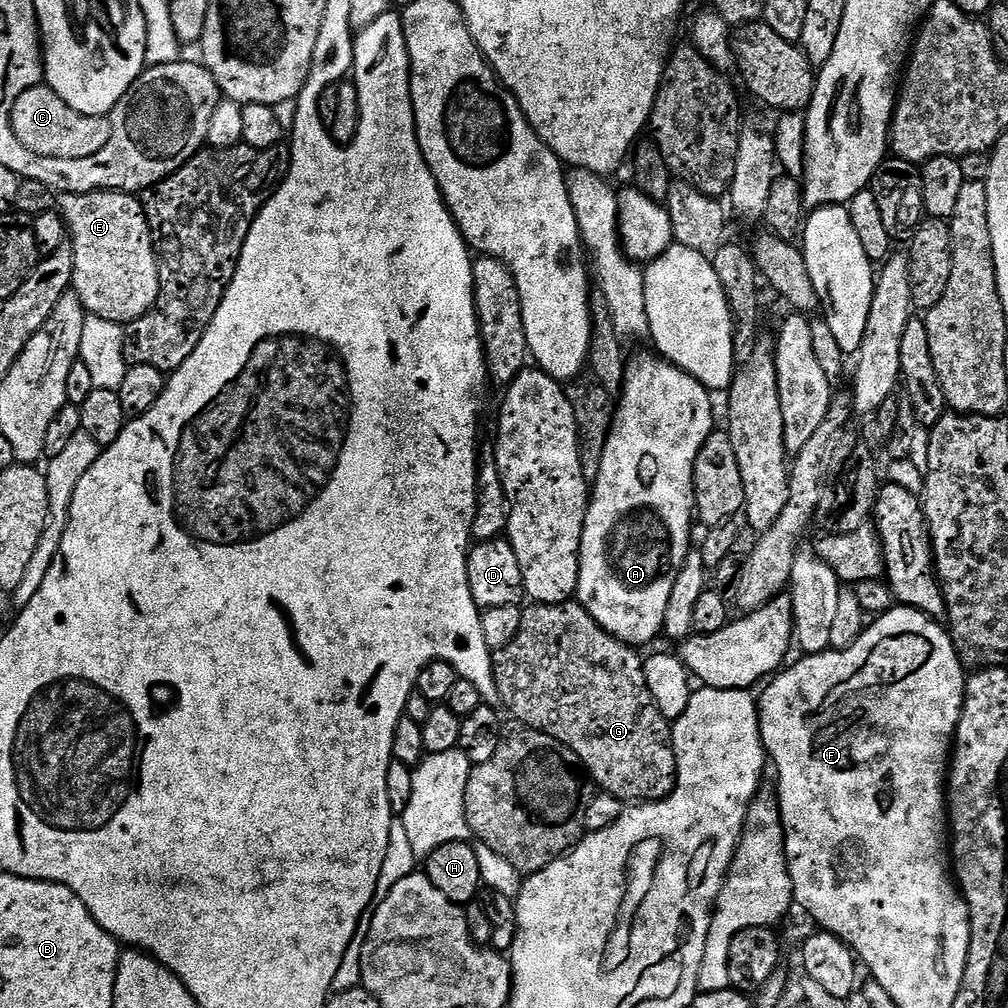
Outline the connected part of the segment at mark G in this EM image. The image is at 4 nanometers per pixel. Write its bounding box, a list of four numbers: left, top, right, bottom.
[492,599,676,802]

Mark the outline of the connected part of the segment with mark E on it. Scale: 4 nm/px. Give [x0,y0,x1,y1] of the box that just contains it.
[58,192,160,326]

